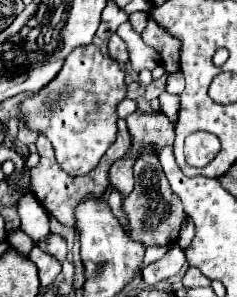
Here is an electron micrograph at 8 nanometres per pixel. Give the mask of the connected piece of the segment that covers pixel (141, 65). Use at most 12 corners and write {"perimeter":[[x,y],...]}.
{"perimeter":[[128,21],[116,33],[128,45],[136,73],[160,65],[160,55],[142,41]]}

